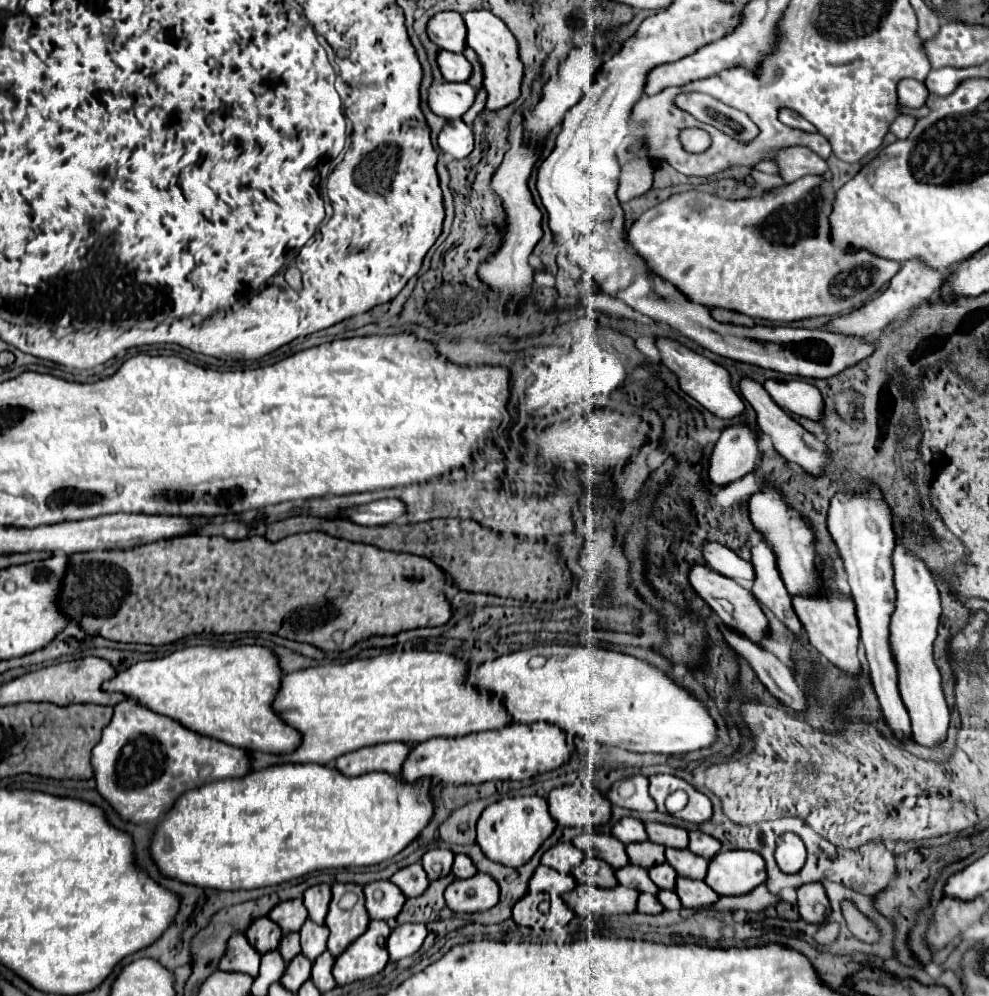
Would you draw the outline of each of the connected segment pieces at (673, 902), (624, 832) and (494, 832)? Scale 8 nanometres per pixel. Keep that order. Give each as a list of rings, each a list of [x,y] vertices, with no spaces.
[[[660,890],[658,900],[662,902],[662,906],[666,906],[666,910],[680,910],[682,908],[682,902],[674,890]]]
[[[632,816],[622,818],[618,824],[614,824],[612,834],[614,834],[616,838],[620,838],[620,842],[624,842],[624,844],[648,840],[648,838],[646,838],[646,830],[644,830],[644,822],[636,820],[636,818],[632,818]]]
[[[518,796],[504,798],[492,806],[488,806],[478,822],[478,844],[484,850],[486,858],[492,862],[500,862],[502,866],[520,868],[526,864],[542,842],[554,832],[556,820],[548,812],[546,798],[540,796]]]

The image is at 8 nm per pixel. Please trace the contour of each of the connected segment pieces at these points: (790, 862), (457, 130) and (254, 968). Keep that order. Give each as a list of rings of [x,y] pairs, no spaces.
[[[784,834],[776,840],[776,864],[786,874],[796,874],[806,862],[804,842],[796,834]]]
[[[448,120],[438,134],[438,146],[450,158],[466,158],[474,150],[472,128],[462,120]]]
[[[236,932],[228,938],[224,958],[220,958],[220,970],[228,972],[244,972],[250,976],[258,974],[260,954],[248,944],[246,936]]]

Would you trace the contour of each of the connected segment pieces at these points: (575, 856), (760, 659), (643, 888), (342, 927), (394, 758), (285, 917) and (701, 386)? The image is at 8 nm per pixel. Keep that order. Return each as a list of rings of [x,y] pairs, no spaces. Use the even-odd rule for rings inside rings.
[[[570,842],[564,844],[556,844],[550,850],[544,852],[542,856],[542,864],[548,868],[554,868],[562,874],[570,874],[572,868],[580,866],[580,862],[584,860],[584,854]]]
[[[718,624],[718,628],[720,628],[726,644],[752,666],[758,680],[766,686],[766,690],[772,696],[776,696],[782,704],[786,704],[792,710],[806,710],[808,708],[804,692],[794,682],[794,674],[788,664],[784,664],[774,654],[764,650],[758,642],[748,640],[744,634],[738,634],[724,624]]]
[[[628,864],[628,866],[620,868],[620,870],[616,870],[614,874],[616,874],[616,878],[618,878],[618,882],[622,886],[632,886],[638,892],[648,892],[648,894],[654,894],[654,896],[658,894],[658,886],[648,878],[648,872],[644,868],[640,868],[640,866]]]
[[[332,884],[332,906],[326,916],[326,926],[330,930],[328,938],[328,950],[334,958],[338,958],[358,936],[366,932],[370,924],[368,912],[364,908],[364,894],[362,886],[358,884]],[[344,892],[354,892],[358,896],[358,902],[352,910],[340,910],[338,900],[342,898]]]
[[[402,742],[360,748],[340,756],[334,768],[338,768],[340,774],[348,778],[368,772],[386,772],[396,776],[402,770],[402,762],[406,760],[408,752],[410,752],[410,744],[402,744]]]
[[[286,900],[274,906],[268,918],[272,918],[272,922],[276,922],[284,934],[288,934],[288,932],[298,932],[300,926],[306,922],[308,914],[302,900]]]
[[[660,338],[656,340],[656,346],[660,350],[660,362],[678,376],[678,384],[680,388],[690,396],[694,398],[700,406],[704,406],[706,410],[710,410],[712,414],[716,414],[718,418],[736,418],[740,414],[744,414],[744,402],[742,398],[734,392],[732,388],[732,380],[730,380],[730,374],[718,366],[716,362],[688,350],[686,346],[680,346],[678,342],[674,340],[668,340],[668,338]]]

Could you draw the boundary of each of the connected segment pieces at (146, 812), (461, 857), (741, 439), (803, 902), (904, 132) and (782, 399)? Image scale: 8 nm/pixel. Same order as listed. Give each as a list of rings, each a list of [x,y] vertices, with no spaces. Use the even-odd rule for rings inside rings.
[[[130,700],[114,708],[112,722],[92,750],[92,768],[98,794],[122,820],[140,826],[156,824],[172,808],[174,800],[192,788],[250,772],[246,750],[190,732],[178,722]]]
[[[456,854],[452,872],[456,874],[456,878],[472,878],[476,874],[476,866],[470,862],[466,854]]]
[[[746,426],[726,428],[710,454],[708,480],[714,486],[726,486],[754,470],[758,456],[756,434]]]
[[[820,882],[804,884],[798,888],[798,910],[802,920],[812,924],[822,924],[830,912],[828,896]]]
[[[898,116],[898,118],[892,122],[890,130],[897,138],[906,139],[908,138],[908,134],[912,132],[914,124],[916,124],[916,118],[912,118],[912,116]]]
[[[768,380],[764,388],[782,410],[804,416],[812,422],[824,418],[824,400],[816,386],[804,380]]]

